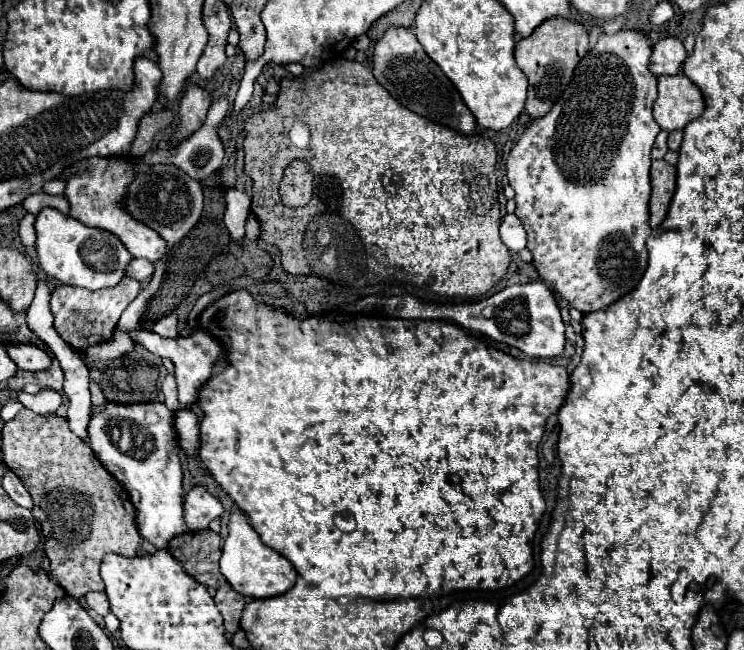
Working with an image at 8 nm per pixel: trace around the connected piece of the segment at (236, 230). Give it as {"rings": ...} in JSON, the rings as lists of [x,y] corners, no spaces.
{"rings":[[[235,188],[227,190],[227,210],[223,216],[223,222],[231,234],[231,240],[239,242],[245,238],[245,222],[249,216],[249,208],[251,208],[251,198]]]}

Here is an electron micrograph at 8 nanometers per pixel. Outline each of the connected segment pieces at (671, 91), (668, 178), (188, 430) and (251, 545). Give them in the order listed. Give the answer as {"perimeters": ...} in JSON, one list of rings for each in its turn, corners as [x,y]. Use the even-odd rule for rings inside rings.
{"perimeters":[[[[659,76],[659,96],[653,106],[653,114],[661,130],[673,132],[685,128],[705,110],[701,90],[685,76]]],[[[653,160],[651,166],[651,202],[649,202],[649,212],[651,212],[651,228],[657,230],[661,222],[667,216],[673,192],[675,192],[675,180],[677,180],[677,170],[675,166],[667,164],[665,160]]],[[[181,408],[175,412],[175,430],[179,434],[181,448],[187,454],[197,454],[199,452],[199,426],[197,426],[197,416],[191,408]]],[[[233,512],[229,520],[229,538],[223,544],[221,554],[221,574],[231,584],[235,592],[239,592],[245,598],[271,598],[277,594],[285,594],[289,588],[297,582],[297,572],[293,570],[293,564],[277,554],[275,550],[269,550],[261,540],[259,534],[249,524],[247,516],[243,512]]]]}

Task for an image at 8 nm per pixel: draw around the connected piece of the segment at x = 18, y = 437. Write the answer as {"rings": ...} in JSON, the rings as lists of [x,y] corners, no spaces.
{"rings":[[[23,408],[13,420],[3,426],[3,462],[21,478],[23,486],[33,498],[31,514],[41,524],[41,536],[45,542],[45,554],[51,562],[51,576],[67,590],[71,598],[83,598],[91,590],[105,590],[99,576],[99,564],[105,552],[115,552],[121,556],[135,556],[139,546],[139,532],[135,526],[135,506],[129,500],[127,490],[103,468],[103,464],[93,454],[87,440],[75,436],[69,430],[67,418],[57,414],[39,416]]]}

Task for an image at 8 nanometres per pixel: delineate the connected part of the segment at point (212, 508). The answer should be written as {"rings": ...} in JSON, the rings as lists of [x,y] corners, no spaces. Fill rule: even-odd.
{"rings":[[[193,486],[183,502],[183,518],[189,530],[205,530],[209,522],[223,514],[221,502],[205,488],[205,486]]]}

